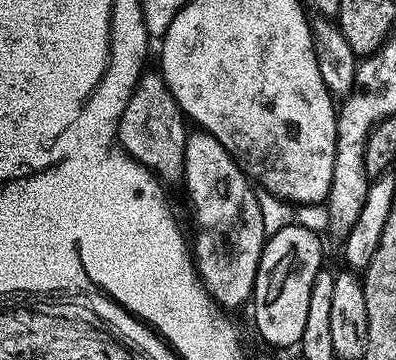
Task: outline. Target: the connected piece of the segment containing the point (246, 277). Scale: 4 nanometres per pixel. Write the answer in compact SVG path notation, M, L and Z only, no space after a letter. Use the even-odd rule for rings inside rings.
M196 133L185 139L183 171L198 226L197 235L191 238L191 257L206 293L217 306L229 311L252 299L261 248L267 237L257 193L237 159L225 151L214 134Z

